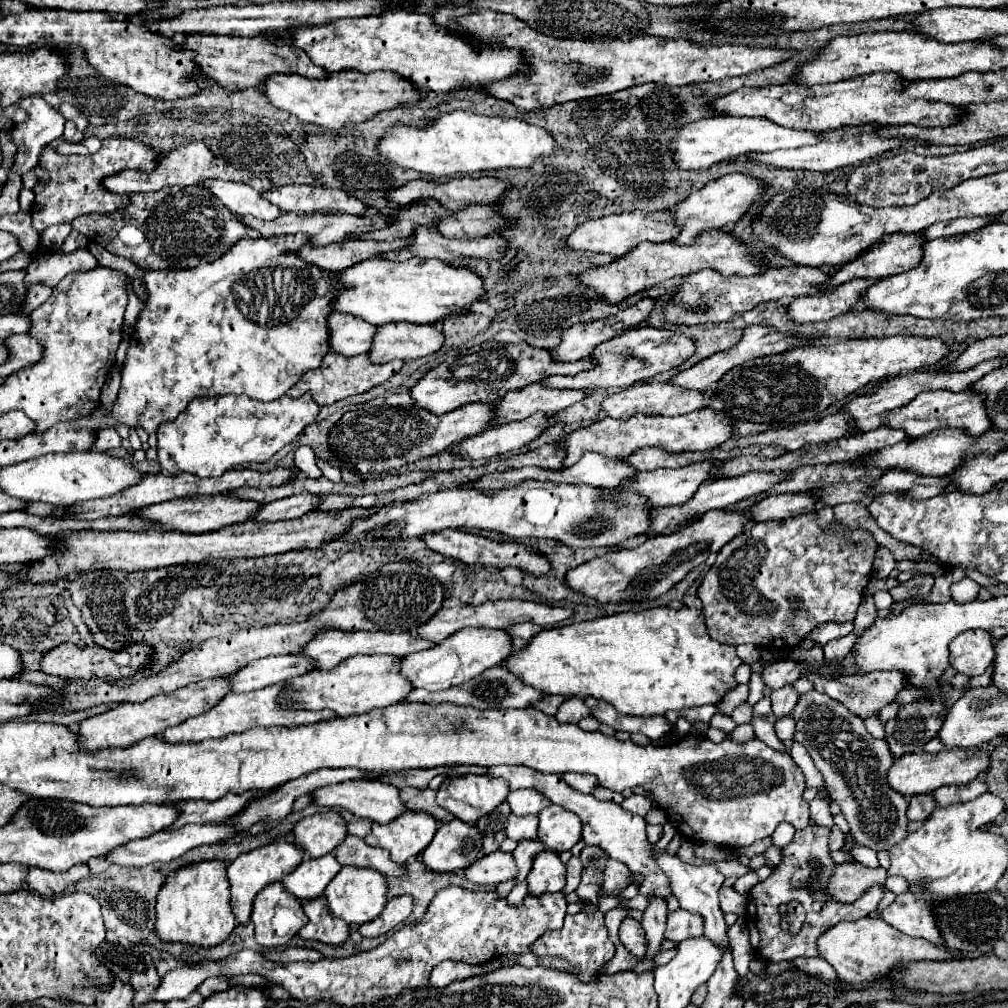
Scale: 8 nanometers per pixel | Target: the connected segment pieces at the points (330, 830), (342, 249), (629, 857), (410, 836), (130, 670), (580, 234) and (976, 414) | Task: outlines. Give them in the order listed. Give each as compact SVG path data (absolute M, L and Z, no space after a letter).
M335 811L315 813L301 819L293 827L293 843L307 857L323 857L331 853L347 835L345 821Z
M349 239L349 241L341 241L341 243L331 243L325 247L313 247L313 245L303 245L297 251L297 257L317 265L323 271L341 271L349 265L355 265L357 261L365 261L371 257L377 257L383 251L395 251L405 247L407 241L405 239L397 239L393 243L387 241L361 241L361 239Z
M491 767L487 771L489 777L497 777L497 779L505 779L511 787L511 791L523 789L523 787L531 787L537 789L539 793L543 793L551 803L557 803L561 807L565 807L567 811L573 811L575 815L579 815L579 819L583 821L583 841L587 845L599 845L603 851L607 851L607 855L611 859L617 859L621 863L625 863L629 867L629 871L633 875L641 877L641 885L637 896L632 899L621 900L619 906L644 911L649 900L652 897L661 897L661 899L669 899L673 895L671 891L671 883L667 879L667 875L663 873L663 869L657 865L657 859L653 853L661 853L663 847L667 847L667 843L671 841L671 837L675 835L675 829L671 827L671 823L665 825L663 837L657 843L649 843L647 835L645 835L645 819L639 815L631 815L627 811L621 809L621 805L611 803L611 801L599 801L593 795L581 793L573 787L569 787L563 781L563 775L557 773L539 773L535 769L529 767Z
M407 811L387 825L373 823L365 843L389 851L391 861L405 865L409 857L415 857L431 843L437 829L439 823L429 813Z
M73 643L57 645L57 649L51 649L41 659L41 671L47 675L57 675L65 679L91 679L91 677L103 677L103 679L125 679L135 675L143 665L149 663L151 649L145 645L129 645L129 649L123 651L107 651L99 645L93 647L79 647Z
M655 211L655 213L617 213L607 215L599 219L589 219L581 223L565 241L565 247L571 251L589 251L589 253L607 253L611 257L619 257L627 253L629 249L637 247L643 241L651 243L665 243L671 241L673 235L677 235L679 229L673 225L673 213L671 211Z
M925 391L921 393L921 397L915 397L909 405L899 409L899 429L905 429L905 433L909 437L921 437L927 435L933 429L941 429L941 427L955 427L965 431L971 437L977 437L981 433L985 433L991 427L991 421L981 405L983 397L975 395L973 391Z

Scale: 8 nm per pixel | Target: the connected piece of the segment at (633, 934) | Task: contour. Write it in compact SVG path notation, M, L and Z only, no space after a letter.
M627 917L621 921L621 927L619 927L619 939L623 943L623 947L635 955L635 957L641 957L641 953L645 953L645 937L641 933L641 923L635 921L633 917Z

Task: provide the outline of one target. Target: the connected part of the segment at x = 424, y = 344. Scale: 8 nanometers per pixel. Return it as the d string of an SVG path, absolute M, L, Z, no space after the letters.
M385 323L377 327L369 359L373 363L387 363L393 359L417 359L441 349L443 333L433 325L413 323Z

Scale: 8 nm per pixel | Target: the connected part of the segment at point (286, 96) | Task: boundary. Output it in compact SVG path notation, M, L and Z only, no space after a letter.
M355 69L331 73L325 79L307 79L297 73L273 73L265 79L263 93L277 109L295 115L303 123L313 123L333 131L367 121L369 117L373 117L373 113L379 113L381 109L391 109L399 103L413 103L419 97L413 85L393 71L361 73Z

